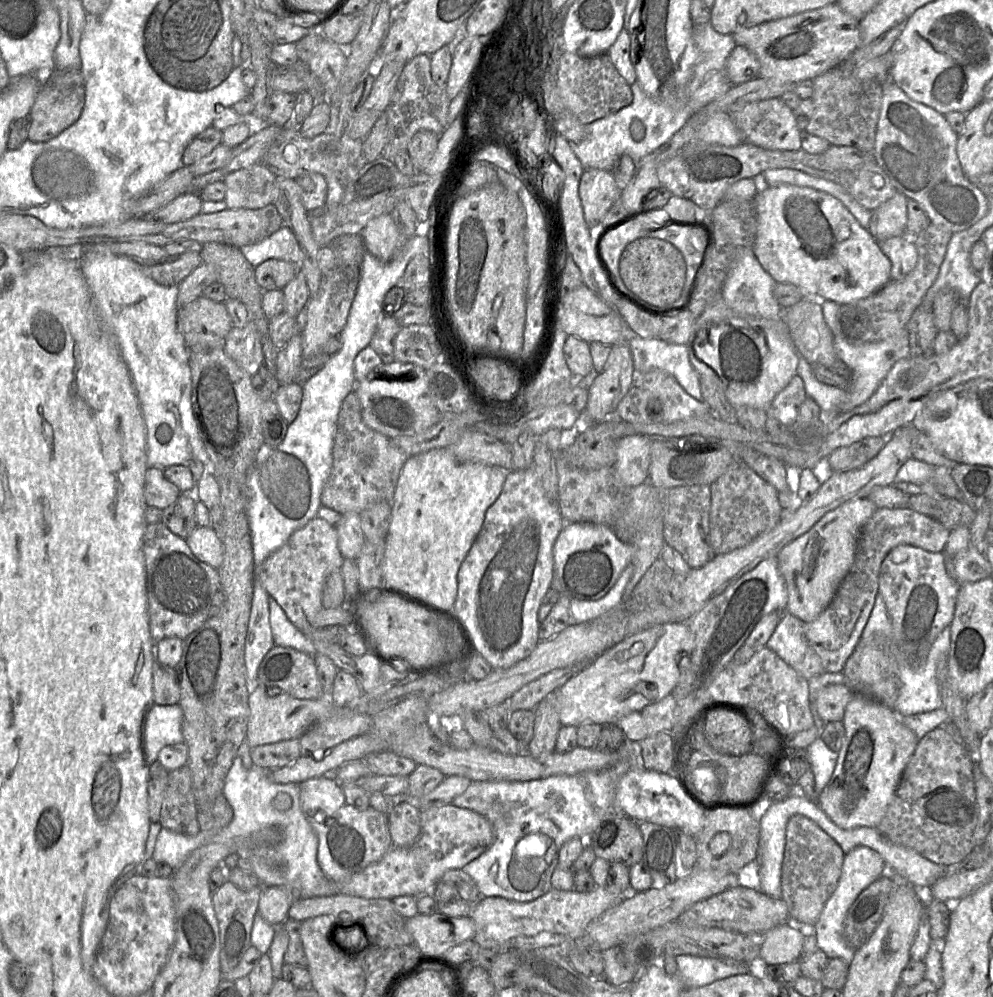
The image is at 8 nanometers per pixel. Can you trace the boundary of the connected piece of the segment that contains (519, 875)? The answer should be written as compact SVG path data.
M626 739L617 752L618 761L604 770L530 781L472 781L469 787L452 801L454 806L484 816L494 830L495 838L491 846L462 868L475 881L483 898L503 897L512 901L529 902L551 890L551 877L558 866L559 853L564 844L575 837L587 838L608 815L617 811L614 800L620 778L631 770L643 768L639 742Z

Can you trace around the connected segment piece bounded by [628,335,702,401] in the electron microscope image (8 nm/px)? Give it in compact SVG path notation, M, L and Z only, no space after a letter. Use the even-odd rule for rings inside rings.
M638 335L631 336L628 343L637 374L664 370L675 377L687 394L702 400L700 378L690 363L687 344L670 344Z

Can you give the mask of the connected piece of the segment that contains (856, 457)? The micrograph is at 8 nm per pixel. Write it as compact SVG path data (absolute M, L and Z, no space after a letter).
M866 437L835 449L827 460L832 472L853 470L862 467L876 457L884 446L884 437Z

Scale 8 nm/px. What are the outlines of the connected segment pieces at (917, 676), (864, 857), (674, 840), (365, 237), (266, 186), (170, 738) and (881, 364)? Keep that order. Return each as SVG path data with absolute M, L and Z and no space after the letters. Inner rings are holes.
M946 627L933 643L922 667L914 669L898 663L901 688L894 706L897 714L908 716L942 708L936 669L939 660L948 655L950 636L950 628Z
M857 846L845 854L842 873L837 888L827 900L824 908L814 924L813 932L817 938L818 948L822 950L829 959L838 958L850 965L853 961L855 950L847 945L843 938L844 920L855 902L858 895L879 877L890 877L894 875L892 870L887 870L887 865L882 856L867 846Z
M638 822L643 836L642 863L652 877L653 889L662 889L677 880L678 834L659 824Z
M390 213L370 220L360 233L366 251L382 262L395 257L400 245L400 233Z
M261 163L229 173L224 183L228 209L261 209L277 197L276 177Z
M154 704L144 722L144 753L148 764L158 758L162 748L184 743L182 734L183 711L178 704Z
M830 300L819 301L821 301L821 307L824 318L833 331L832 341L829 341L833 345L833 347L830 349L830 356L842 357L844 364L851 370L852 378L850 384L846 388L846 391L850 392L851 404L860 405L863 402L865 402L869 397L871 397L871 395L873 394L873 392L879 384L879 382L872 382L869 385L870 371L885 368L885 372L888 372L889 369L892 367L891 363L894 362L894 357L891 354L889 354L889 352L892 350L893 341L888 340L887 338L881 341L864 343L859 345L849 343L843 337L842 332L840 330L840 325L837 321L837 313L840 305Z

